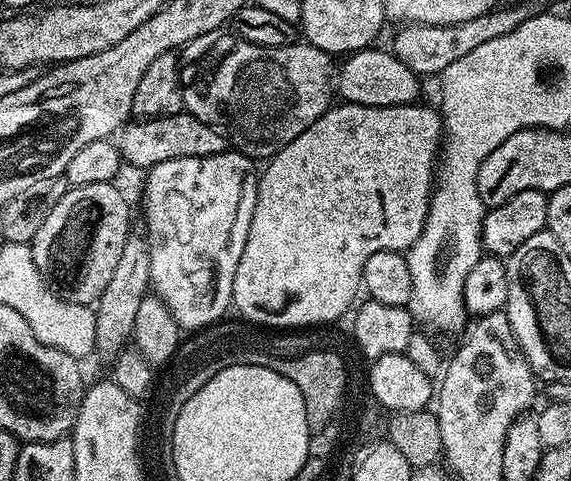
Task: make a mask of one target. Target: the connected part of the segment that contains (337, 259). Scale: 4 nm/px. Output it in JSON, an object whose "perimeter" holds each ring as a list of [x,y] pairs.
{"perimeter":[[[355,102],[331,105],[311,126],[304,128],[304,132],[300,132],[300,136],[296,136],[292,144],[288,144],[265,163],[266,171],[261,171],[258,180],[252,228],[248,228],[248,244],[244,244],[244,256],[240,256],[240,264],[236,264],[236,280],[232,284],[232,306],[235,311],[238,309],[248,321],[259,322],[262,326],[314,326],[317,322],[334,322],[346,309],[351,309],[350,301],[357,296],[358,290],[360,294],[362,273],[364,264],[368,264],[368,256],[385,250],[409,250],[420,232],[424,232],[430,211],[430,196],[434,192],[436,167],[444,141],[442,115],[433,105],[422,105],[361,106]]]}

